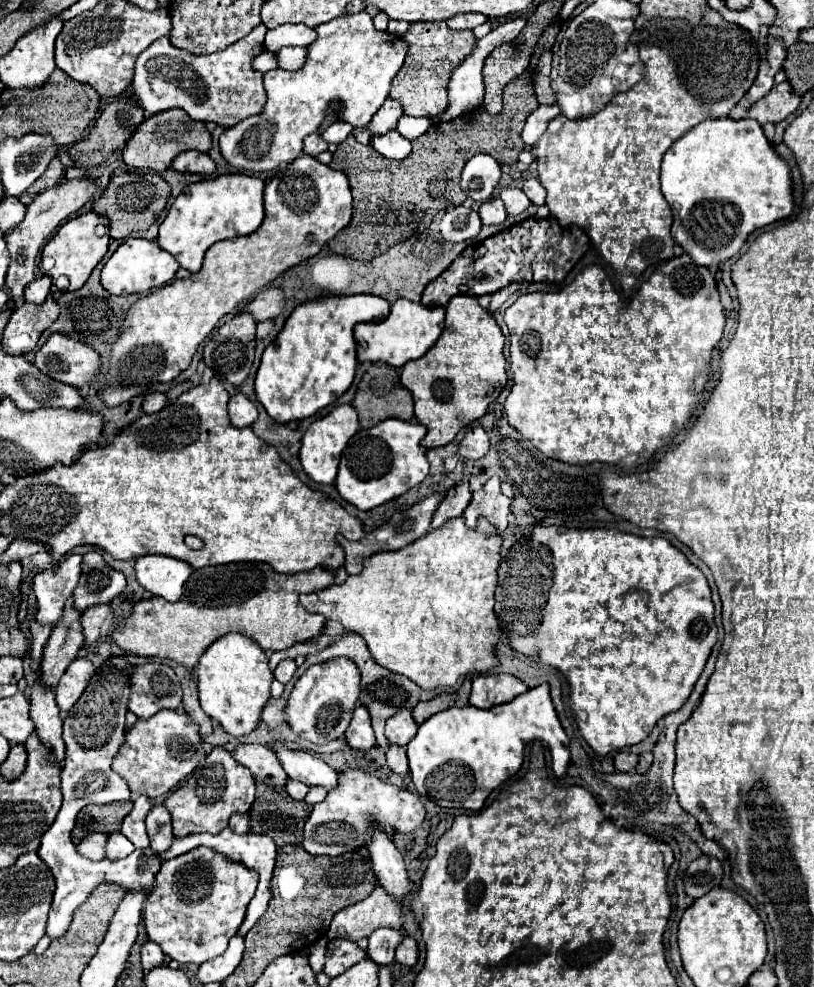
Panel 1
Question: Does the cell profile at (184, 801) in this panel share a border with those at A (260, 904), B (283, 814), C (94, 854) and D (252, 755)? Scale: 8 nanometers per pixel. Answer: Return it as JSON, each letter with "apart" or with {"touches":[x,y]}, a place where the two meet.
{"A":{"touches":[201,833]},"B":{"touches":[254,796]},"C":"apart","D":{"touches":[243,766]}}

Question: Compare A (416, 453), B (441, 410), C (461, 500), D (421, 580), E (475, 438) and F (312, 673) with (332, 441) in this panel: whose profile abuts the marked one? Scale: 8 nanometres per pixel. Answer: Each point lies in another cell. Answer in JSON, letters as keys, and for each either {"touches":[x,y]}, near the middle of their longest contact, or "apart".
{"A":{"touches":[341,455]},"B":"apart","C":"apart","D":"apart","E":"apart","F":"apart"}

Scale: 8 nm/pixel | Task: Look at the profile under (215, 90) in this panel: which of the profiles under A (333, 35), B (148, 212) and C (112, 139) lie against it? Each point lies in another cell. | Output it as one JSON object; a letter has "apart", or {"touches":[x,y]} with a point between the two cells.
{"A":{"touches":[254,114]},"B":"apart","C":{"touches":[140,105]}}

